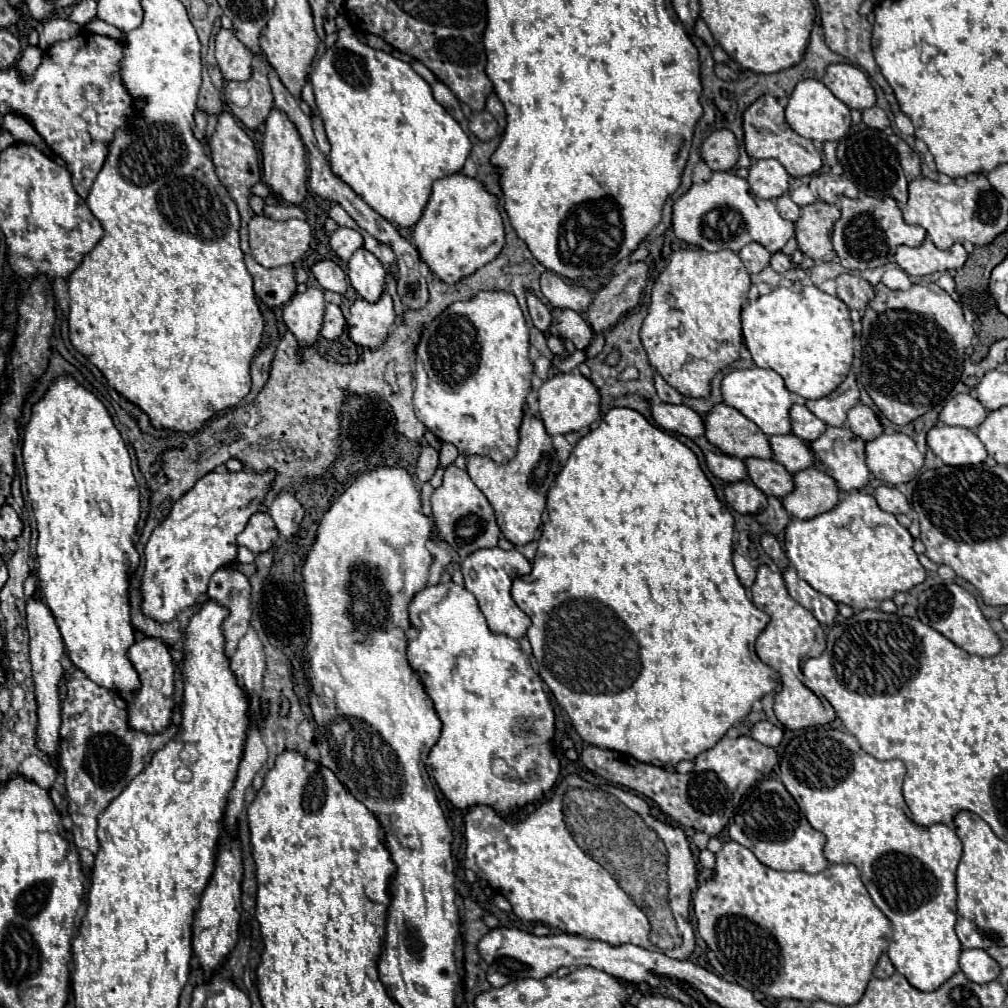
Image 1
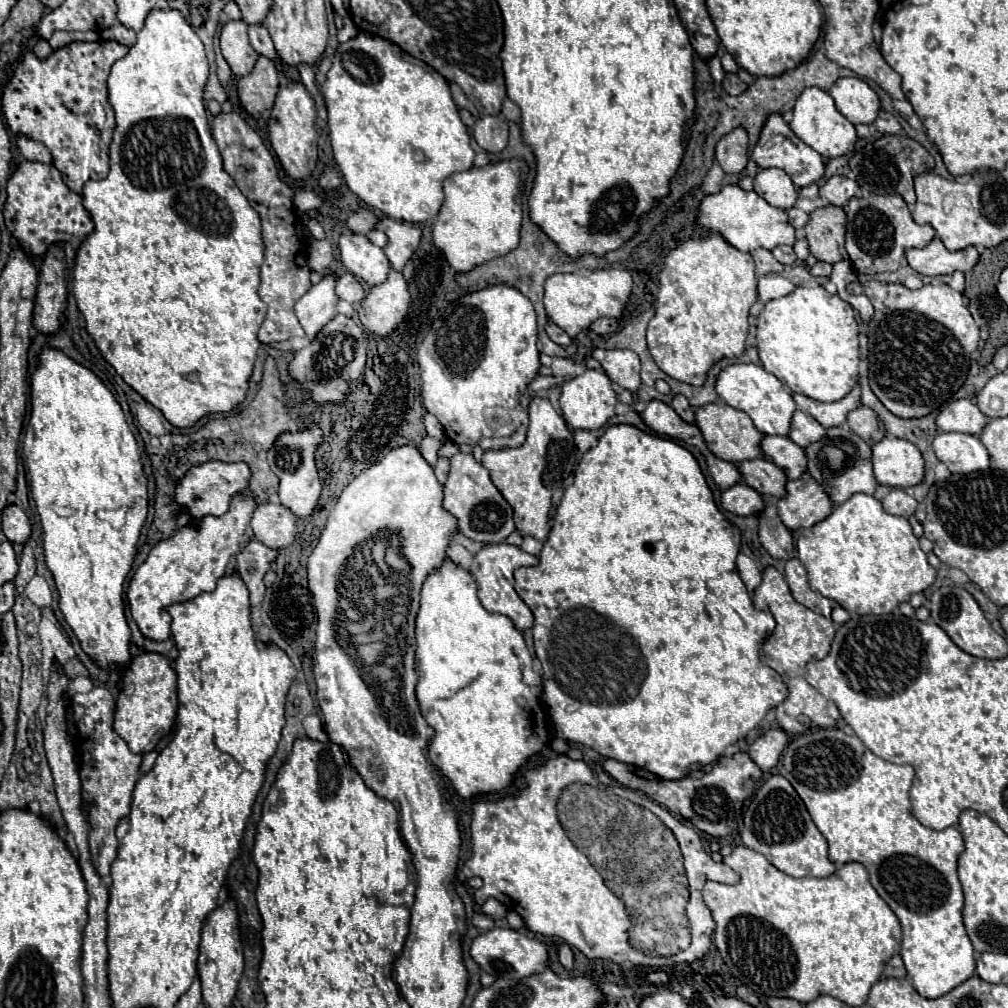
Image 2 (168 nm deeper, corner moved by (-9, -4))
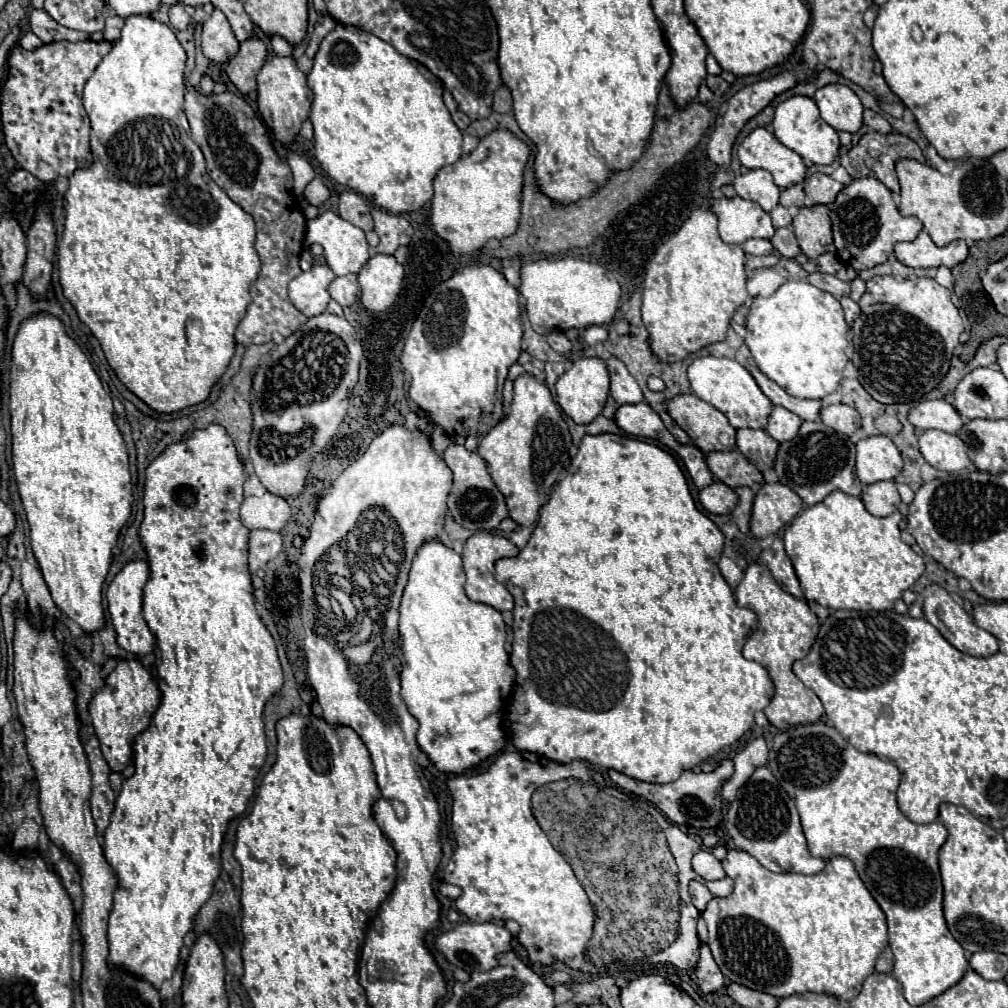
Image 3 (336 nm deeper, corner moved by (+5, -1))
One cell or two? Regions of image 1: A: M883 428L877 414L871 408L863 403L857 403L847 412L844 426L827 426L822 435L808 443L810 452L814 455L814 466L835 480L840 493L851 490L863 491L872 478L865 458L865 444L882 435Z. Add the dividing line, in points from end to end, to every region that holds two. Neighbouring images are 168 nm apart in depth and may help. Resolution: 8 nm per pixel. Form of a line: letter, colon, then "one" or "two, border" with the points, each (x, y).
A: two, border (844, 425), (855, 433), (866, 441)

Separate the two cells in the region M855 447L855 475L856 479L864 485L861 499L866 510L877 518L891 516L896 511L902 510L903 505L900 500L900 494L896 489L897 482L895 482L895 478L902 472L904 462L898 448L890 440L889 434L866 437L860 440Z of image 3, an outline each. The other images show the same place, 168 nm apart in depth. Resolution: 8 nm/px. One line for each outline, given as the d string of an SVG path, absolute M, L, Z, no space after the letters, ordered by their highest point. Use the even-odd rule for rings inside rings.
M889 434L866 437L855 447L855 475L862 485L895 481L902 472L904 464L902 455L890 440Z
M888 480L864 486L861 499L872 516L884 518L902 510L903 505L896 484L897 482Z

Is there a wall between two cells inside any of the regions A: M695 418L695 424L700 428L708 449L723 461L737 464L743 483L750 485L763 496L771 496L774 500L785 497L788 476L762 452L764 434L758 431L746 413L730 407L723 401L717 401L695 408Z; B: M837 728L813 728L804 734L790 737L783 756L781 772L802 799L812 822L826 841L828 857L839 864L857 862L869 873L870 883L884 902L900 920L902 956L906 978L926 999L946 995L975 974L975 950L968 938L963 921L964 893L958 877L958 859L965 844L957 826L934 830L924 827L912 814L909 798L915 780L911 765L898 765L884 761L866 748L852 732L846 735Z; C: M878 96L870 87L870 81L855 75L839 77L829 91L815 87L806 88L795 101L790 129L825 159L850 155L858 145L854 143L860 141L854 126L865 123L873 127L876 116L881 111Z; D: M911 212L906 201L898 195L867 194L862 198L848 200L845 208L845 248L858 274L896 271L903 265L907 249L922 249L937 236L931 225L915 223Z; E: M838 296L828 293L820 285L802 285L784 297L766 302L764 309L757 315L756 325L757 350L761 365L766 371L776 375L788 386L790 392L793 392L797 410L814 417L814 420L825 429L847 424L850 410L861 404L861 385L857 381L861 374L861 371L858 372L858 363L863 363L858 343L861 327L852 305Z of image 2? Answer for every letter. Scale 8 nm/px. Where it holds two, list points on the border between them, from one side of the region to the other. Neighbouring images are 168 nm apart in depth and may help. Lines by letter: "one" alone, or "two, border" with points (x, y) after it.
A: two, border (766, 458), (758, 457), (741, 460), (736, 463)
B: one
C: two, border (829, 91), (835, 106), (854, 125)
D: one
E: two, border (857, 381), (844, 396), (831, 402), (816, 400), (800, 392), (793, 393)

